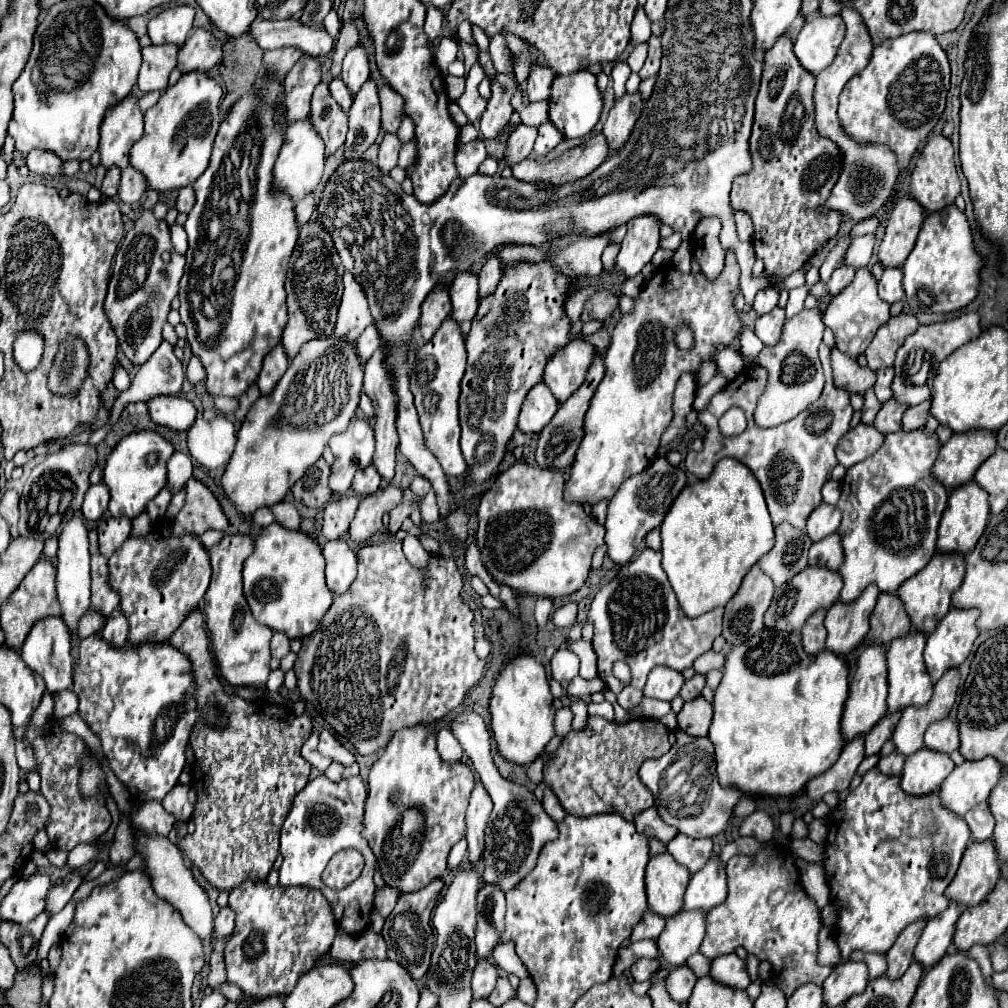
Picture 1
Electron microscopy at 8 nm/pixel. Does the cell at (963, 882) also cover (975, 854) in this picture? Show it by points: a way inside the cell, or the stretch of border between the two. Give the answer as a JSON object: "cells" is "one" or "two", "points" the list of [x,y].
{"cells":"one","points":[[973,869]]}

